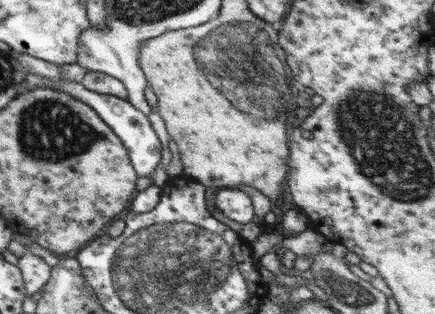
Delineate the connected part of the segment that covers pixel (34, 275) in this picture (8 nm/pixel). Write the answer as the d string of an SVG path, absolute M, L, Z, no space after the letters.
M29 250L19 258L18 268L20 268L23 277L26 296L38 293L51 279L52 266Z

